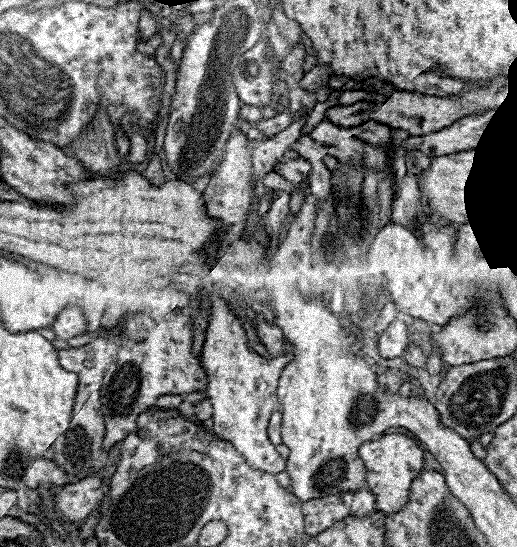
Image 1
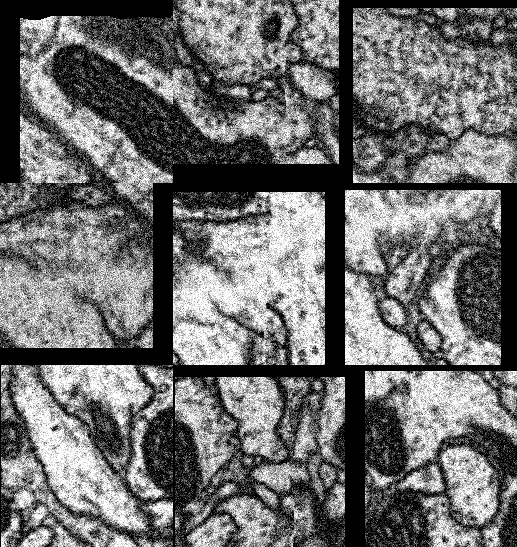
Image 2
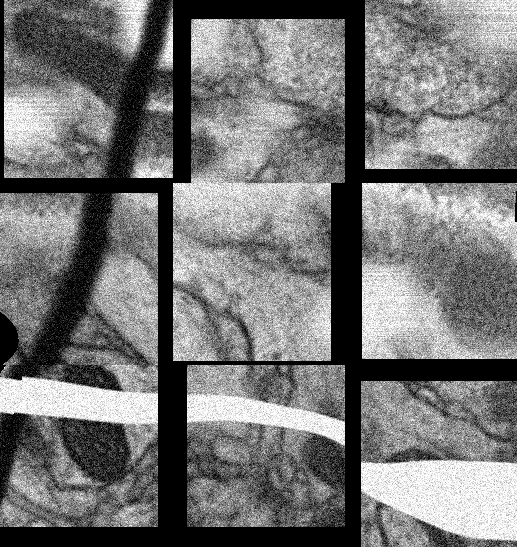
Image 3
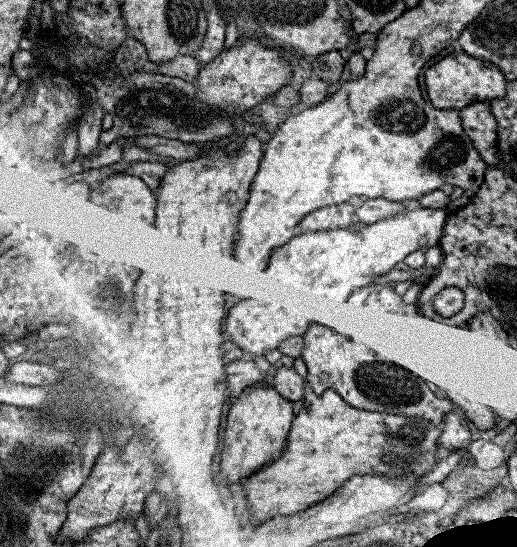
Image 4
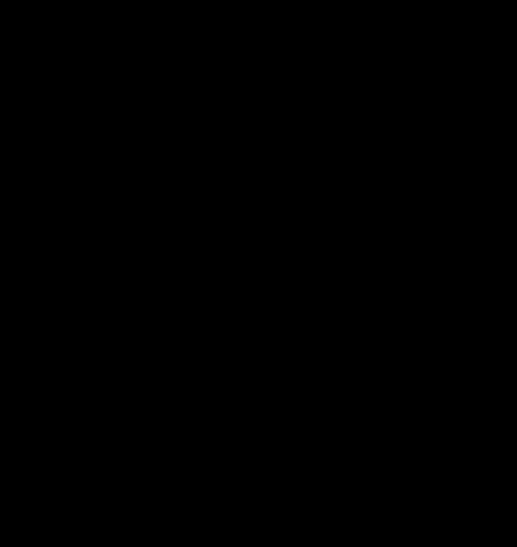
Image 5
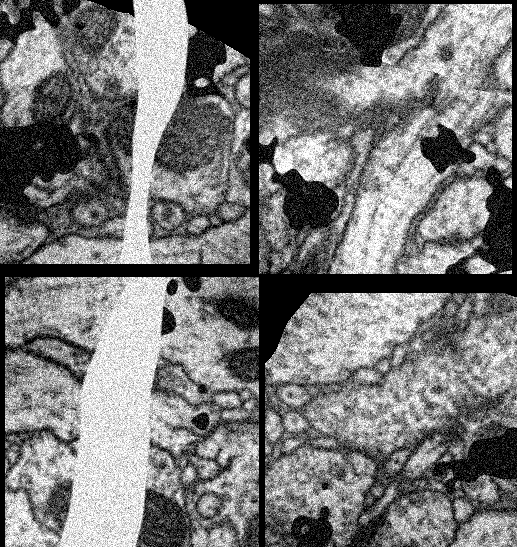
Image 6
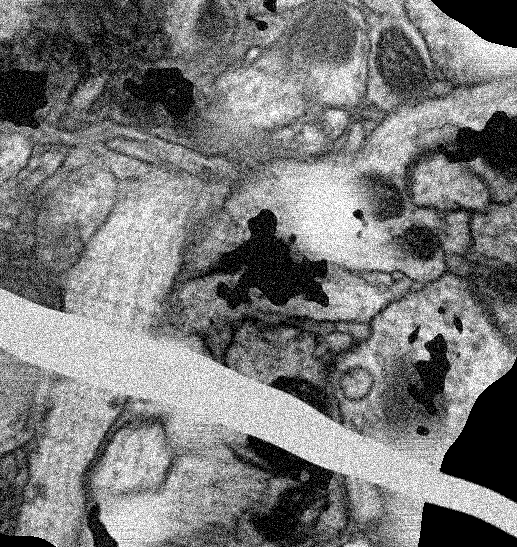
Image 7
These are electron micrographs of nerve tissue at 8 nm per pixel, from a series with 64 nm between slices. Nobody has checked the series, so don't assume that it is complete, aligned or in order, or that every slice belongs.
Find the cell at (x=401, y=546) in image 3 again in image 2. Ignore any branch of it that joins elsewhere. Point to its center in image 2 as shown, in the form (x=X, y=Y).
(x=474, y=487)

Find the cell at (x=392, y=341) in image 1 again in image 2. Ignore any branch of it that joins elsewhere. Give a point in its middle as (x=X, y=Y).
(x=392, y=312)

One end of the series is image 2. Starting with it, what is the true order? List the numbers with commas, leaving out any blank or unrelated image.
2, 3, 6, 4, 7, 1

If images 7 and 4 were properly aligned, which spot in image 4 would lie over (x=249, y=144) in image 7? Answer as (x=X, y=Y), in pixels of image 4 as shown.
(x=260, y=116)

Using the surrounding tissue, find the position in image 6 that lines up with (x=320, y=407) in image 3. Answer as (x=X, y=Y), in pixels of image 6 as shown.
(x=209, y=353)

